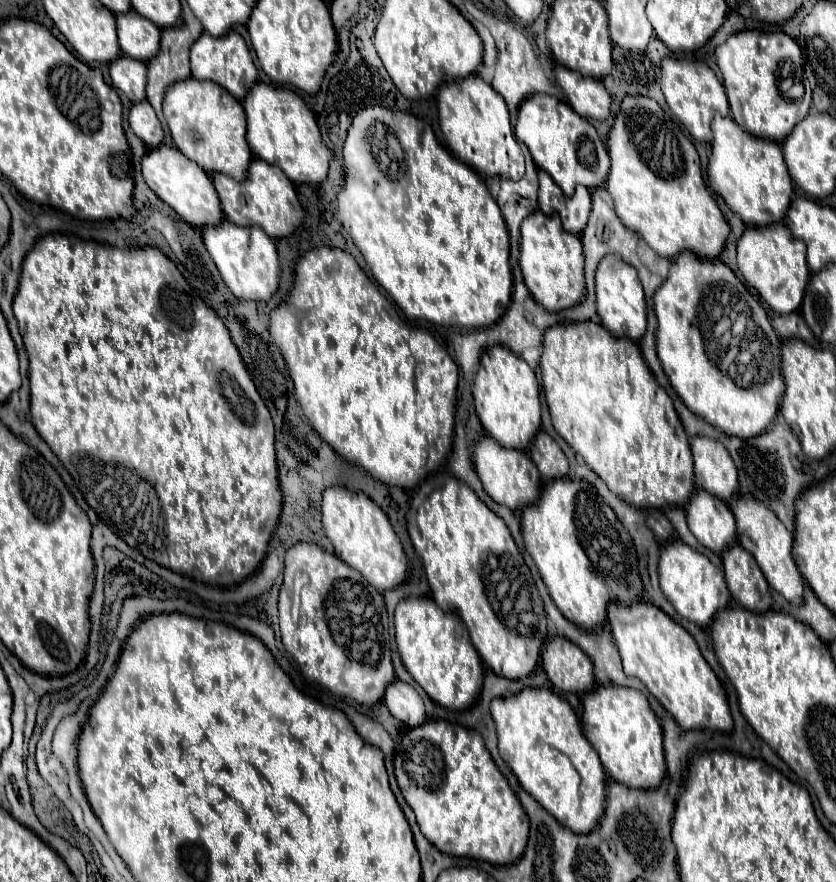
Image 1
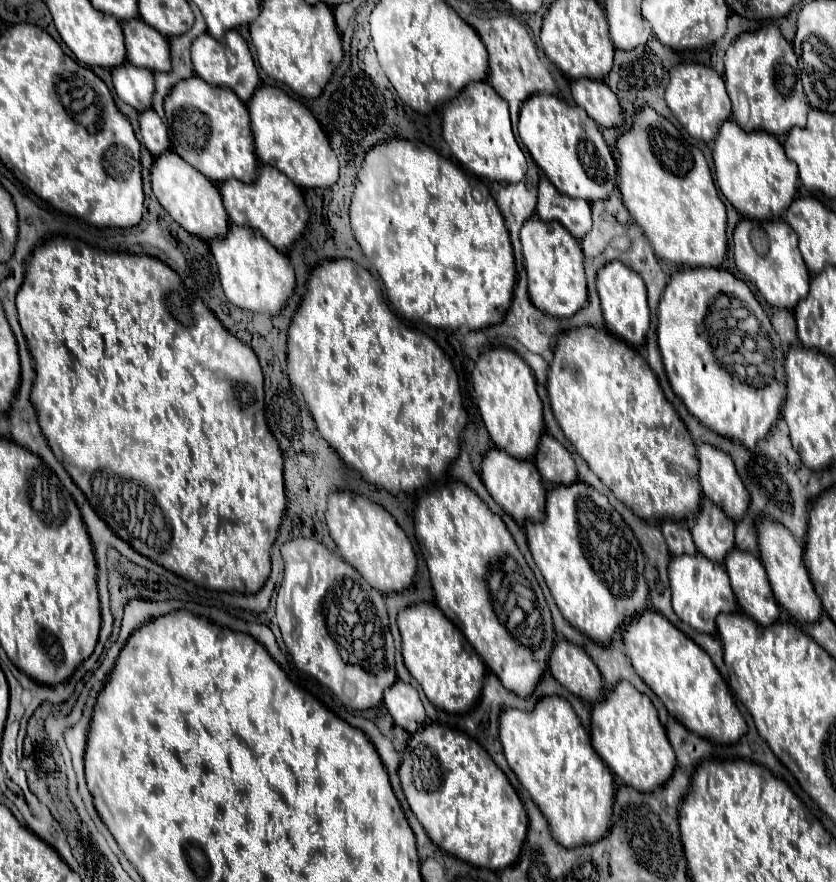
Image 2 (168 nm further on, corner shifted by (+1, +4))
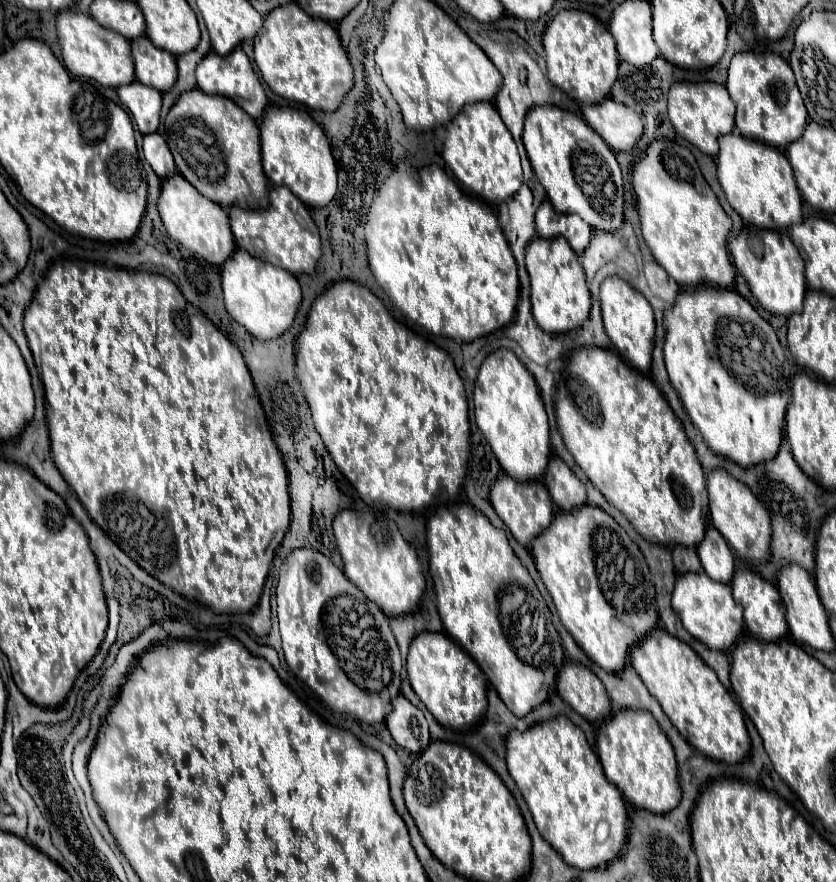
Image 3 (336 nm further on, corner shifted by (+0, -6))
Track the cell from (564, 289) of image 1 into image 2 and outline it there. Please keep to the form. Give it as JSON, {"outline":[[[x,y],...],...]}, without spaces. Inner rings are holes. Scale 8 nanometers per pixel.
{"outline":[[[529,218],[521,228],[525,270],[529,278],[529,298],[547,316],[569,318],[587,302],[587,284],[583,270],[583,252],[579,242],[559,222]]]}

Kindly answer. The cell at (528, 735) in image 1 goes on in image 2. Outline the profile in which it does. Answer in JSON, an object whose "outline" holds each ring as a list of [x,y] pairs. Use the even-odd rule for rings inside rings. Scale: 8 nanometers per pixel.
{"outline":[[[547,696],[539,700],[531,712],[521,712],[515,708],[503,710],[499,718],[499,738],[509,768],[517,774],[519,782],[531,794],[533,802],[537,802],[537,808],[545,814],[545,820],[549,822],[549,830],[553,830],[553,838],[557,838],[561,846],[581,846],[581,842],[597,842],[597,838],[603,838],[609,832],[615,778],[593,750],[589,734],[585,732],[581,720],[565,698]]]}

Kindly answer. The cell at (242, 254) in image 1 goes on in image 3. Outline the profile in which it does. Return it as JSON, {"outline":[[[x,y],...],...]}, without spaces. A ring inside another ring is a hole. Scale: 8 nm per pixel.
{"outline":[[[236,248],[230,260],[226,260],[226,264],[222,266],[220,278],[228,314],[252,336],[256,336],[258,340],[270,340],[292,326],[302,300],[302,292],[298,280],[290,272],[258,260],[242,248]]]}

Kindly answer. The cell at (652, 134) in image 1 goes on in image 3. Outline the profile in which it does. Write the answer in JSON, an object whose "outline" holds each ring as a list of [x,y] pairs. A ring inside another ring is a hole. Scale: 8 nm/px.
{"outline":[[[654,140],[630,166],[630,174],[642,236],[668,276],[682,288],[694,288],[698,282],[728,288],[734,282],[734,266],[728,254],[732,222],[704,180],[692,152],[672,140]]]}

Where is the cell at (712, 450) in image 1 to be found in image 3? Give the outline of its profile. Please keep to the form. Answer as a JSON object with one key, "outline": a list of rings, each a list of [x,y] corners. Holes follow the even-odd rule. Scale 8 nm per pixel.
{"outline":[[[712,470],[706,476],[706,490],[708,490],[708,506],[710,506],[710,518],[714,528],[726,536],[726,542],[730,548],[738,552],[742,558],[750,558],[752,562],[766,562],[768,548],[770,548],[770,518],[766,516],[762,504],[756,500],[756,496],[746,488],[746,484],[732,478],[726,470]]]}

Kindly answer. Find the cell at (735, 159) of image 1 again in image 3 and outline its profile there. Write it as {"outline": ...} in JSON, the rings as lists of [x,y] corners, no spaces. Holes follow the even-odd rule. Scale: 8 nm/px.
{"outline":[[[724,134],[718,142],[718,182],[730,206],[746,224],[766,230],[782,230],[802,218],[802,198],[794,184],[790,162],[784,154],[780,154],[774,146],[766,146],[740,134]]]}

